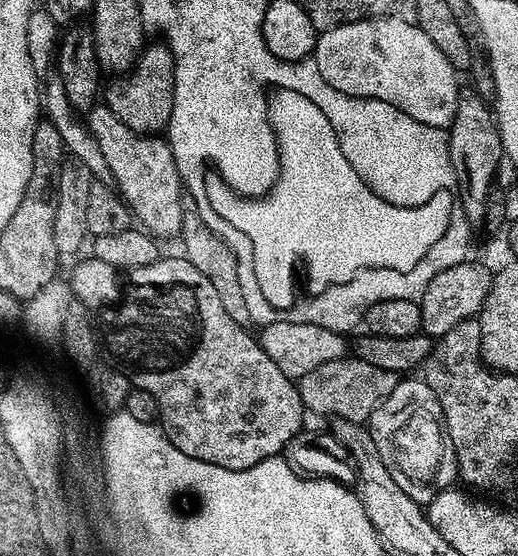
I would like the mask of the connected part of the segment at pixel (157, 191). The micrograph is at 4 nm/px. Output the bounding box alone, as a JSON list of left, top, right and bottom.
[88,104,187,240]

